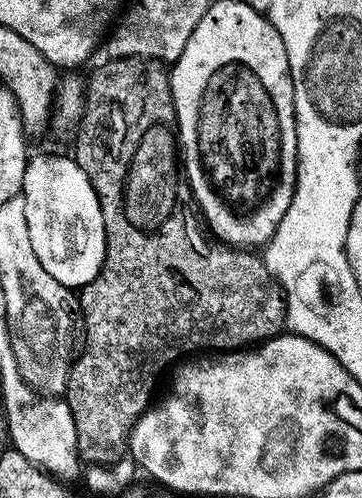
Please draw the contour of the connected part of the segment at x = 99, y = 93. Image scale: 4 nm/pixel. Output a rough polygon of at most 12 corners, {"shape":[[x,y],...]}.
{"shape":[[130,60],[84,82],[72,151],[103,229],[64,378],[110,462],[153,378],[284,330],[257,253],[176,197]]}

